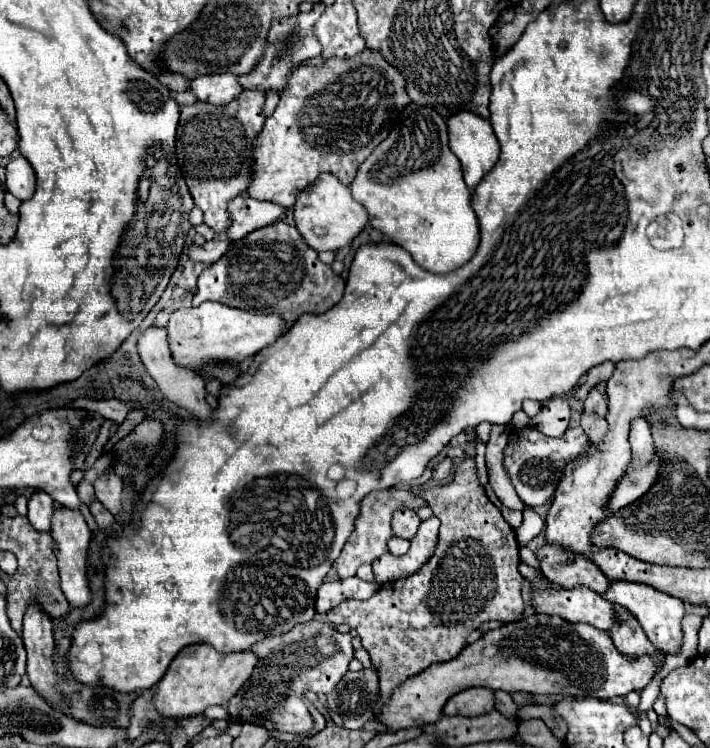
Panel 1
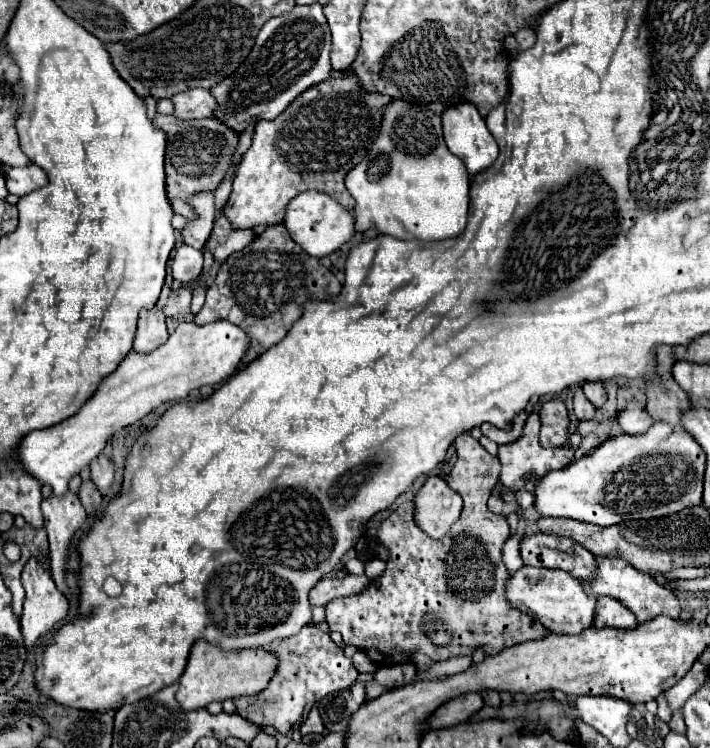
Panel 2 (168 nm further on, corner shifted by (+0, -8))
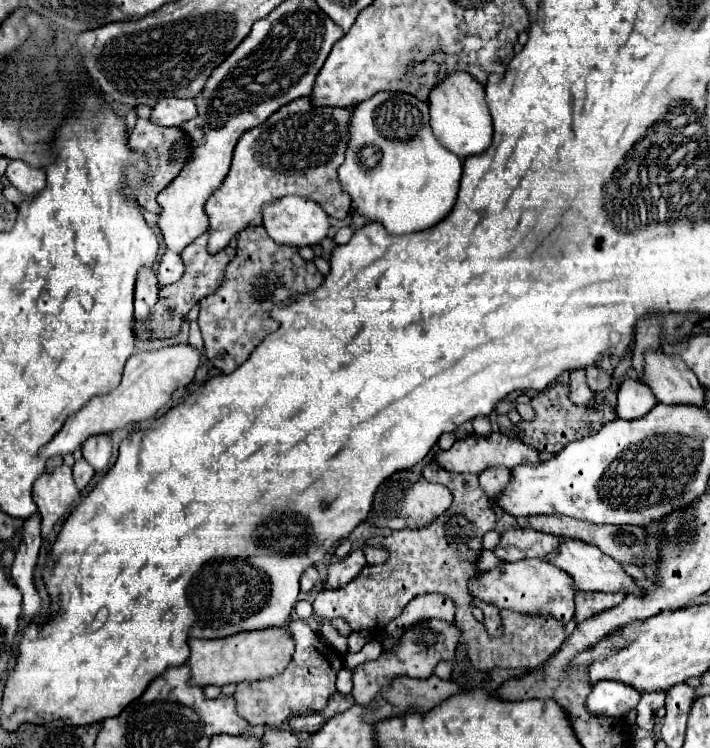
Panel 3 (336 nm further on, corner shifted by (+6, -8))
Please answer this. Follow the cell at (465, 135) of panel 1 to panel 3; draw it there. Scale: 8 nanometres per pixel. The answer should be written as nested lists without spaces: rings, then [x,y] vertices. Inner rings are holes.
[[[452,73],[448,75],[428,99],[430,105],[430,127],[436,135],[436,139],[458,155],[460,159],[480,155],[484,153],[492,143],[492,117],[484,99],[484,87],[468,73]]]

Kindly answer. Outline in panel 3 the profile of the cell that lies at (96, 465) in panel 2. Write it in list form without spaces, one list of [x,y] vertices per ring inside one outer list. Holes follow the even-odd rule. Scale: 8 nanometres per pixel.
[[[108,435],[90,437],[82,445],[82,455],[94,467],[94,471],[104,471],[108,467],[110,453],[112,453],[112,441],[110,441]]]

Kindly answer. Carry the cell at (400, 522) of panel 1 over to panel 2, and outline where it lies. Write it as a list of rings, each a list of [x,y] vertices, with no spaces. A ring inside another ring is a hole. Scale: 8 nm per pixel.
[[[468,433],[458,435],[454,447],[458,461],[444,481],[464,499],[460,519],[442,539],[432,539],[416,527],[412,507],[398,507],[382,521],[376,533],[378,541],[390,551],[386,571],[372,579],[362,593],[338,597],[326,605],[330,631],[340,631],[346,645],[352,643],[364,649],[374,663],[404,663],[416,651],[432,655],[434,659],[448,659],[470,655],[478,647],[484,649],[486,657],[492,657],[504,647],[550,635],[542,623],[510,607],[504,597],[510,571],[504,567],[500,551],[510,529],[506,515],[496,515],[486,507],[500,475],[500,461]],[[432,617],[442,619],[446,629],[452,631],[450,645],[436,647],[424,635],[422,627],[426,627]]]

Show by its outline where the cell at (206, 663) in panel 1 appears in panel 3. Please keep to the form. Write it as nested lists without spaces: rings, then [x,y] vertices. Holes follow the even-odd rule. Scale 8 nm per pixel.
[[[286,627],[266,629],[266,631],[244,631],[240,635],[236,633],[224,639],[188,639],[188,645],[190,645],[190,659],[186,665],[190,667],[192,673],[190,685],[202,689],[208,685],[224,687],[230,683],[242,683],[242,681],[252,683],[276,677],[286,669],[294,653],[294,643]]]

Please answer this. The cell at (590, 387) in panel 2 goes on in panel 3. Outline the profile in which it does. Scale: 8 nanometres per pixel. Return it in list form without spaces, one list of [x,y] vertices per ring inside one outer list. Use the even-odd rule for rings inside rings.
[[[588,367],[586,381],[588,381],[588,387],[594,393],[600,393],[600,391],[604,391],[604,389],[610,387],[610,373],[602,371],[600,367]]]

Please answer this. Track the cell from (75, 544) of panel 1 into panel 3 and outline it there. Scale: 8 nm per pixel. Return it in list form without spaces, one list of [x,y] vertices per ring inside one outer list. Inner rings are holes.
[[[62,465],[52,473],[44,473],[32,489],[34,503],[42,515],[42,539],[46,539],[52,527],[72,511],[80,493],[72,479],[72,469]]]

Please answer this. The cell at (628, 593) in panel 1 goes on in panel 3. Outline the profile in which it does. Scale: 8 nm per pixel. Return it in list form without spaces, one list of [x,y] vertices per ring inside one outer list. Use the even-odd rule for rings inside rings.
[[[562,539],[562,545],[560,545],[560,551],[558,555],[550,555],[548,557],[558,569],[566,571],[572,579],[574,579],[574,585],[578,585],[580,591],[624,591],[626,595],[628,593],[634,593],[634,595],[646,595],[644,589],[634,581],[634,577],[630,577],[624,567],[614,561],[612,557],[604,555],[596,545],[588,545],[584,541],[578,541],[578,539]]]

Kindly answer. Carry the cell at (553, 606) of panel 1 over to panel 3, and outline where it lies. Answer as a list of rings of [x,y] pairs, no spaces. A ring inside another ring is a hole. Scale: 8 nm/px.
[[[546,559],[502,563],[500,567],[486,571],[476,581],[472,581],[470,591],[474,597],[496,605],[498,609],[510,609],[524,615],[554,615],[554,619],[564,625],[574,617],[576,587],[572,587],[572,579],[564,571],[560,571]]]

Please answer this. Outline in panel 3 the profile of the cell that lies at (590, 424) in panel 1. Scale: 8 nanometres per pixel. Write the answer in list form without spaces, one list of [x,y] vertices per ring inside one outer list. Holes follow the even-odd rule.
[[[572,371],[570,373],[570,399],[578,405],[586,405],[594,397],[592,391],[588,391],[584,371]]]

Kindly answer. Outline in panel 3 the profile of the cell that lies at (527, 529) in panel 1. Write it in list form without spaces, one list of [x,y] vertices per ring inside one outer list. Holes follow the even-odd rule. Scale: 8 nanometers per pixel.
[[[494,467],[490,471],[484,471],[484,473],[480,473],[478,478],[480,487],[486,491],[486,495],[493,503],[500,495],[504,495],[504,491],[508,489],[508,485],[512,481],[510,471],[502,469],[502,467]]]

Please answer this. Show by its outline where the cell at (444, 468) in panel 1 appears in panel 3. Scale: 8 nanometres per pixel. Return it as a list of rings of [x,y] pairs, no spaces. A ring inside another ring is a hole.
[[[398,471],[378,487],[370,517],[378,527],[420,529],[430,521],[434,521],[436,517],[440,517],[450,505],[452,505],[452,493],[448,491],[448,487],[430,483],[420,473],[414,471]]]

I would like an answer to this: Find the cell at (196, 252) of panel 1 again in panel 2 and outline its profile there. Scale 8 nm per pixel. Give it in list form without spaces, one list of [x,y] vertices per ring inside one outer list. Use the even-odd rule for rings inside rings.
[[[186,245],[178,247],[172,259],[172,277],[176,281],[192,283],[198,279],[200,271],[202,271],[202,251]]]

